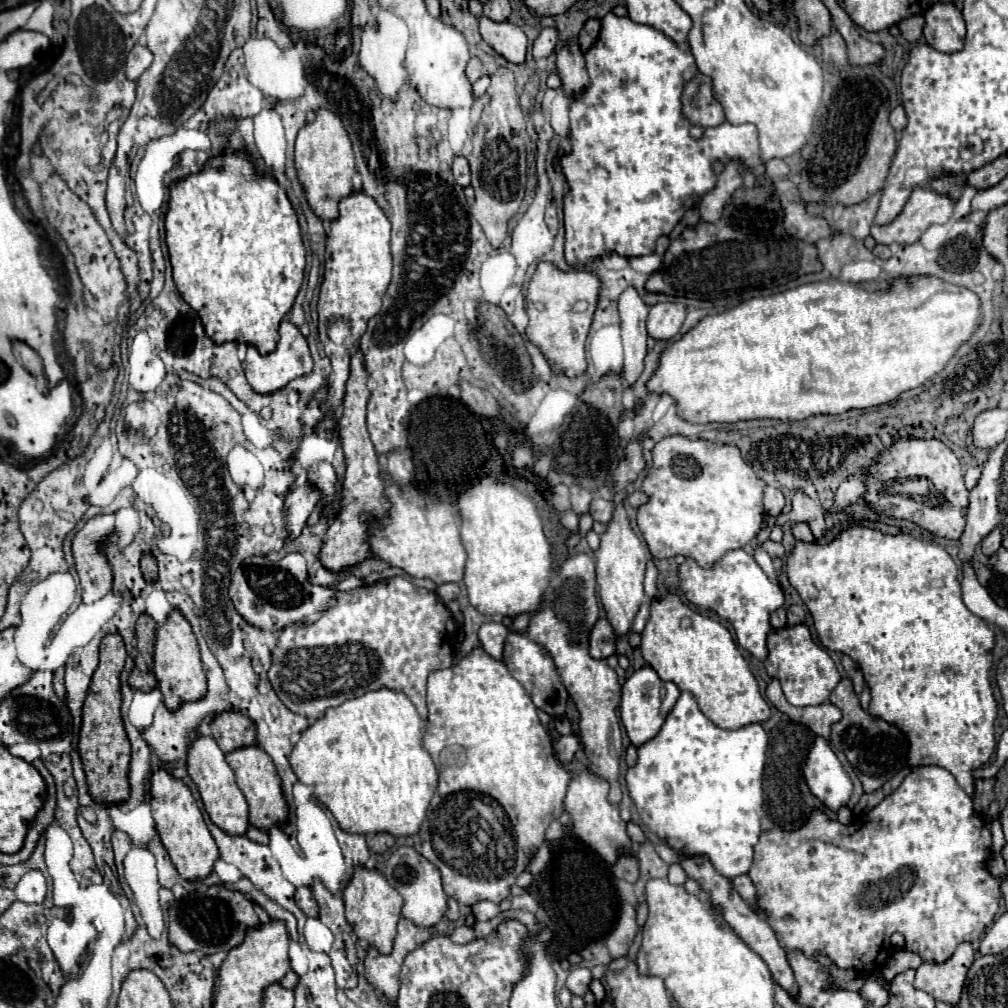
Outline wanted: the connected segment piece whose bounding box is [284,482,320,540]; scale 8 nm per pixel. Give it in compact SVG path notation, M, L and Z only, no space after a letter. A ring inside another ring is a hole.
M308 482L304 486L296 486L284 504L284 528L288 532L288 540L294 540L300 536L302 528L306 526L308 516L312 514L314 506L318 504L320 496L308 488Z

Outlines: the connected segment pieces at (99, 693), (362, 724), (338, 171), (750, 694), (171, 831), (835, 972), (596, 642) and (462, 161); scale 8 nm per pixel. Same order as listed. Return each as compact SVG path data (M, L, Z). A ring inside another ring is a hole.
M108 634L100 644L100 664L92 676L90 690L82 708L82 728L78 738L78 752L88 778L88 790L96 802L116 804L128 798L128 764L130 742L124 732L120 716L120 672L124 668L126 648L120 634Z
M380 688L346 700L336 708L328 708L322 718L302 732L288 760L296 778L314 790L314 796L334 814L344 832L388 832L392 836L412 836L418 832L438 784L436 766L430 754L422 748L424 726L424 720L404 692Z
M318 110L314 122L306 124L296 138L296 170L298 178L304 184L306 198L320 218L334 220L338 216L338 202L340 198L352 192L352 176L356 172L354 166L354 152L348 132L340 120L330 110Z
M662 592L650 600L650 618L640 636L640 650L662 680L670 680L680 690L692 692L700 710L716 726L734 730L752 722L764 722L770 716L770 706L762 698L758 682L736 648L730 630L692 610L676 592ZM682 618L690 618L692 626L684 630L680 626Z
M160 768L152 772L150 796L152 796L150 806L152 806L152 816L156 822L156 832L166 852L170 854L170 860L174 868L178 870L178 874L186 880L206 878L214 868L214 862L218 858L218 848L206 828L206 822L202 820L202 812L196 806L196 800L190 788L182 780L176 780L168 770Z
M836 964L830 966L830 976L832 976L832 984L842 986L842 988L848 988L848 990L860 990L862 984L864 984L864 978L858 976L852 968L842 970Z
M598 620L590 632L590 654L594 658L608 658L616 652L616 634L608 620Z
M456 156L454 158L454 164L452 164L452 170L454 170L454 178L460 186L468 186L470 184L470 164L464 156Z

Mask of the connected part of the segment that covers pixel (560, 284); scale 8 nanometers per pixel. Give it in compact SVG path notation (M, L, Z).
M540 262L526 294L526 312L530 324L526 328L528 340L540 348L540 352L550 358L556 368L560 368L568 376L582 374L586 370L584 358L584 342L592 322L592 314L596 310L600 282L594 274L574 270L562 272L556 270L548 262Z

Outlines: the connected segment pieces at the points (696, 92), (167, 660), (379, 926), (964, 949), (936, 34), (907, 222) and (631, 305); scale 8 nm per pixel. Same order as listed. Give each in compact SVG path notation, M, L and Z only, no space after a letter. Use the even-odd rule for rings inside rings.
M698 74L692 82L686 84L682 96L682 112L694 126L700 128L720 126L726 120L722 106L712 96L710 78L704 74Z
M176 608L170 612L168 620L156 630L156 648L154 648L154 674L158 688L164 696L164 704L170 710L176 710L182 702L200 700L206 694L206 674L200 660L200 650L192 626Z
M354 866L354 874L350 882L344 886L344 904L346 904L346 920L354 928L360 940L366 940L368 946L376 948L380 954L388 954L392 950L392 942L396 936L396 924L400 920L402 896L388 884L380 870Z
M964 942L956 948L956 952L944 962L922 962L916 970L914 986L918 990L928 992L936 1000L956 1004L960 1000L960 992L966 980L966 972L976 958L976 950L970 942Z
M934 4L926 12L926 24L924 24L924 38L926 42L940 50L940 52L958 52L964 42L964 20L960 10L952 4Z
M916 188L902 208L900 216L890 224L872 226L872 236L878 244L914 244L930 224L944 224L954 210L954 200L932 190Z
M628 288L620 296L620 320L622 320L622 342L624 342L624 380L630 388L644 372L646 358L646 316L648 306L640 300L634 288Z

